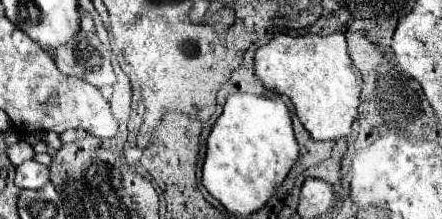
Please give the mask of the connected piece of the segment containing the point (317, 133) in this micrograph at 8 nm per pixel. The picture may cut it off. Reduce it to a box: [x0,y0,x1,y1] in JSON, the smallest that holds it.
[255,33,363,141]

